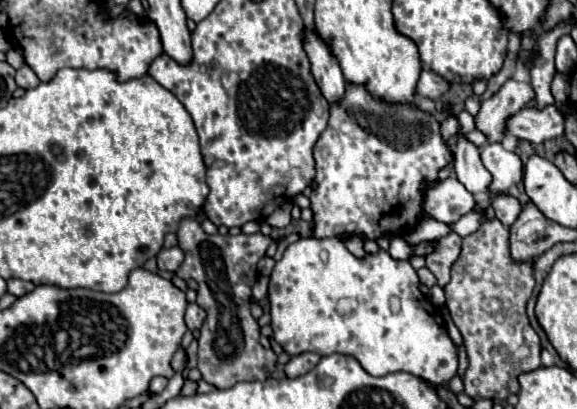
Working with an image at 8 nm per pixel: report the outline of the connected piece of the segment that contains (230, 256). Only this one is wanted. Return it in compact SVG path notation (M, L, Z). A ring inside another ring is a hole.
M185 218L179 226L179 248L185 250L185 262L181 264L181 268L177 270L177 276L183 280L197 280L199 288L197 288L197 304L207 312L207 318L201 326L201 336L199 336L199 362L197 368L203 376L203 380L207 380L209 384L217 386L217 388L231 388L237 382L243 380L265 380L271 376L271 372L275 370L277 364L277 356L273 350L265 350L259 344L259 326L257 320L251 316L249 312L249 304L251 304L251 286L257 278L257 262L265 256L269 244L271 244L271 236L263 236L261 232L257 234L239 234L239 236L231 236L231 234L205 234L201 224L195 218Z

